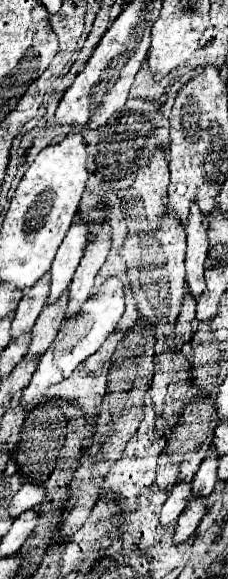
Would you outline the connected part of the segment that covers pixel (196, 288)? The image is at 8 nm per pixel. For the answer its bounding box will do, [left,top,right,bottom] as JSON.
[185,205,209,299]

